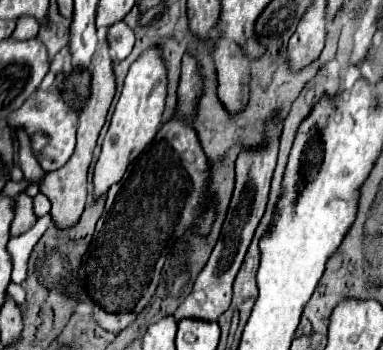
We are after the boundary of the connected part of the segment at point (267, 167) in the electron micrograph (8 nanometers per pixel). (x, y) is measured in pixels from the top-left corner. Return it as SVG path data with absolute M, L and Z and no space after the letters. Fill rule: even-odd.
M272 117L266 123L268 129L268 141L262 149L256 151L242 151L238 155L236 161L236 189L234 189L234 197L230 201L230 209L222 227L222 235L206 263L206 267L202 269L202 273L198 275L192 293L186 297L186 301L176 309L174 319L182 321L182 319L198 319L198 321L216 321L228 307L230 307L230 299L232 299L232 281L242 265L242 259L248 251L248 245L254 237L254 231L264 215L266 209L266 201L268 201L268 191L270 191L270 179L276 167L276 155L278 155L278 135L280 135L280 123L276 117Z

